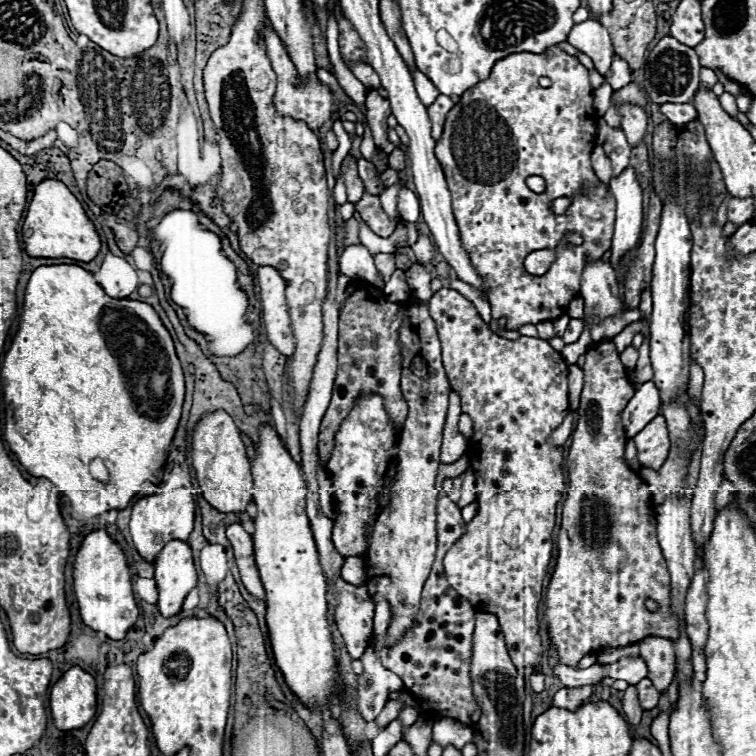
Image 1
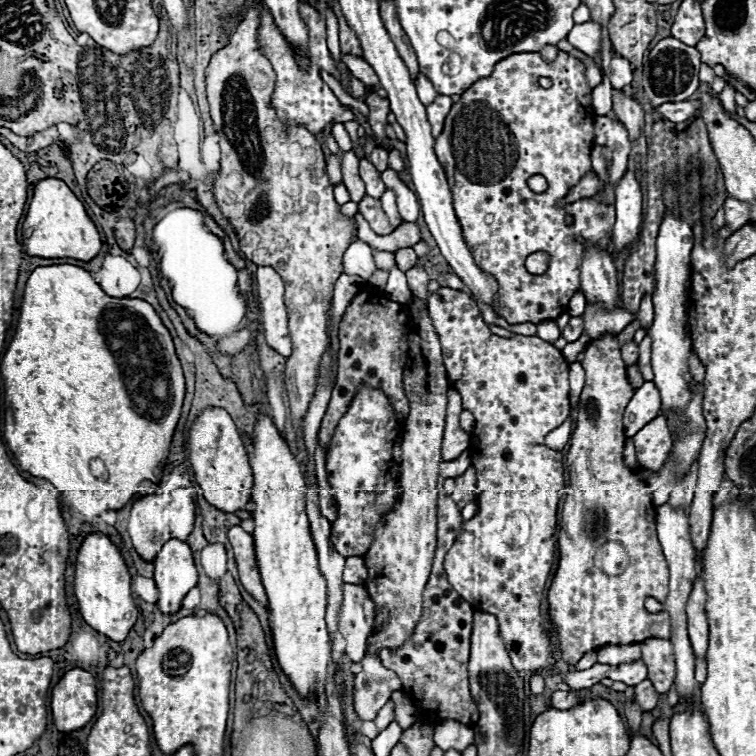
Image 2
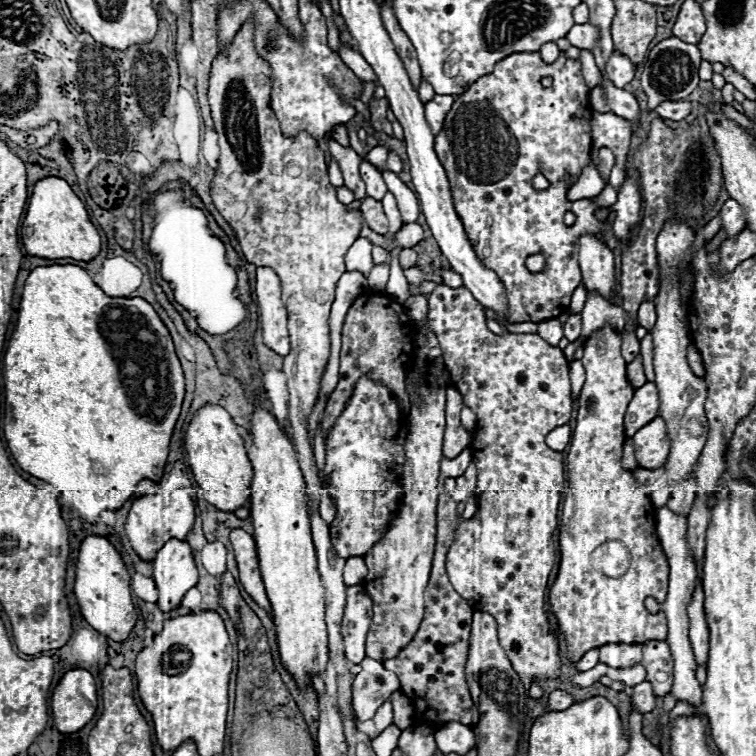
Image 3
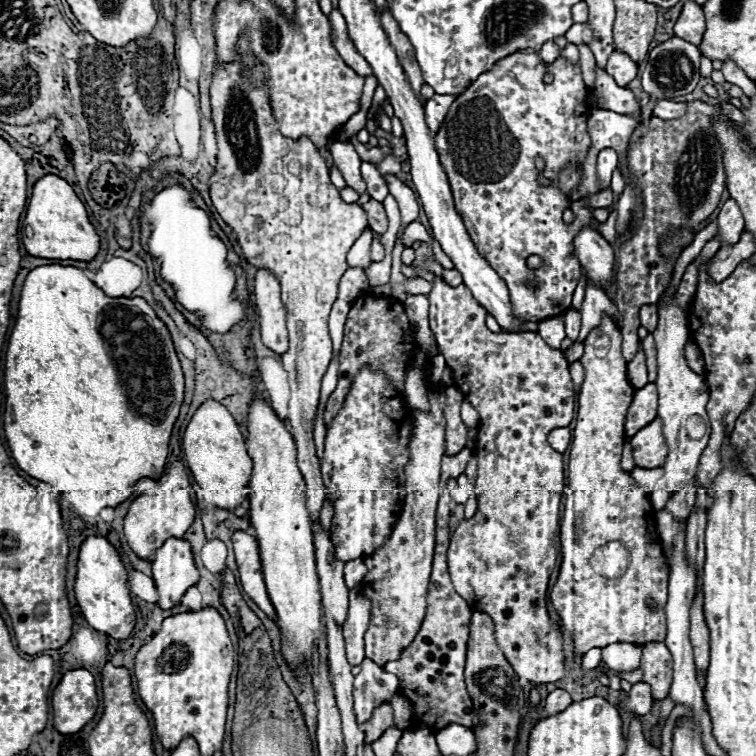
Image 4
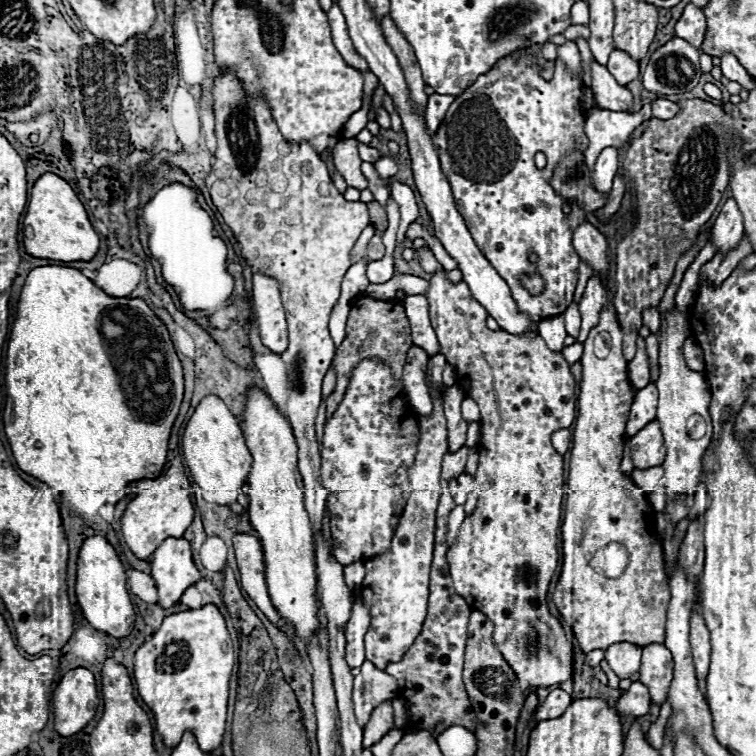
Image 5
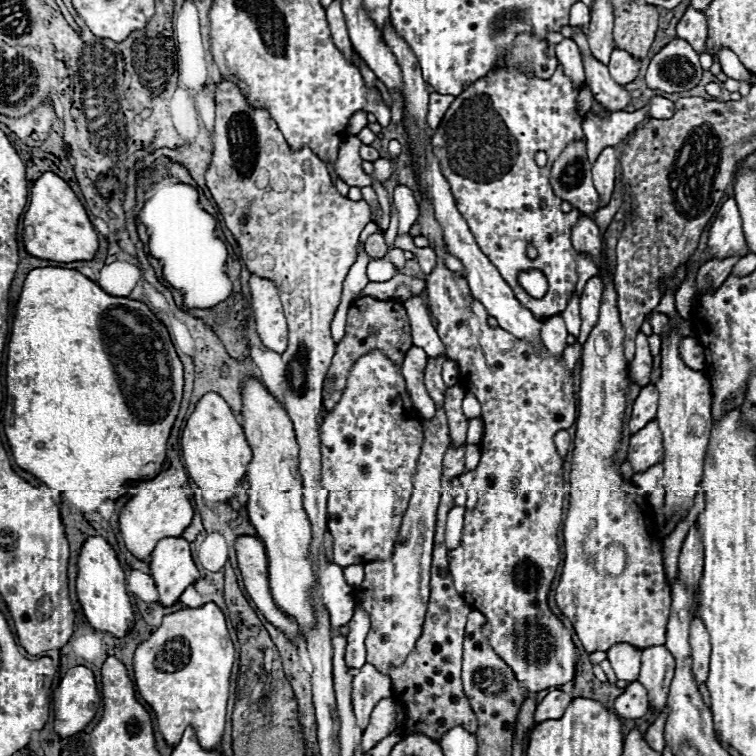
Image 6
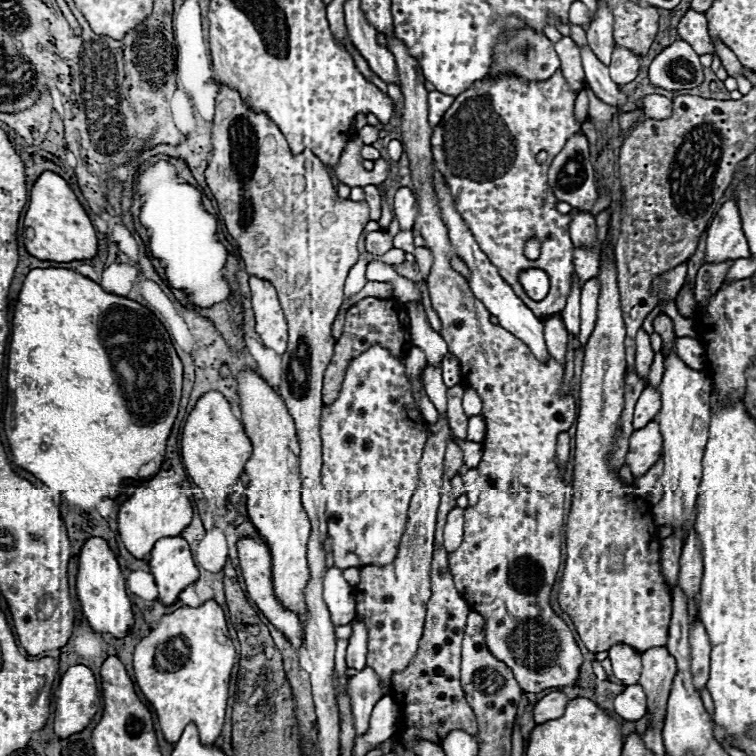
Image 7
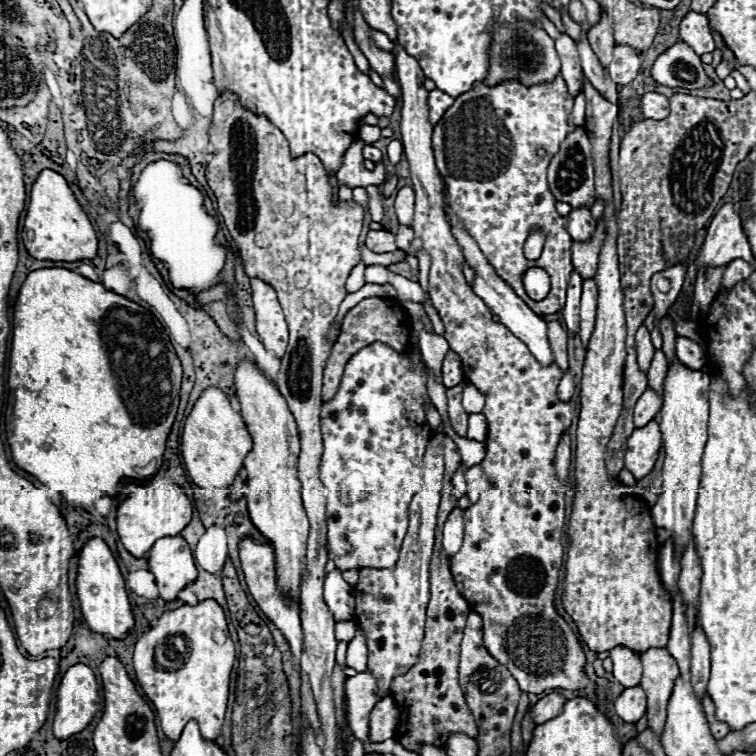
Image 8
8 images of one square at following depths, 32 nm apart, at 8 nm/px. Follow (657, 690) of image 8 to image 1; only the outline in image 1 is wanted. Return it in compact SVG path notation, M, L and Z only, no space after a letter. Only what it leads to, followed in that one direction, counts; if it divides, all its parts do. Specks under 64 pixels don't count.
M650 636L638 642L638 646L642 658L648 664L648 678L660 692L664 692L674 678L674 642L668 638Z

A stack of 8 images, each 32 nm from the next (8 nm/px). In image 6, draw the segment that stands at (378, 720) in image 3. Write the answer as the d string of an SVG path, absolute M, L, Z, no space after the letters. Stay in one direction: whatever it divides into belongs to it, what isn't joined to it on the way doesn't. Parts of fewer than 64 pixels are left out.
M386 698L382 702L378 702L378 706L374 708L372 716L370 716L370 724L366 728L364 740L360 742L360 752L370 750L372 746L376 746L382 738L386 738L392 730L396 730L396 712L394 712L394 700Z

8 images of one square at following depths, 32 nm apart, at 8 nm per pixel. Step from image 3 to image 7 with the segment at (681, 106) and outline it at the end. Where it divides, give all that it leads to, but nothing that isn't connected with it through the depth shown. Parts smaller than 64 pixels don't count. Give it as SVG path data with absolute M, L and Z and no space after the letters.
M650 94L644 100L644 114L646 114L646 118L654 118L654 120L670 118L672 100L668 100L668 98L660 96L660 94Z

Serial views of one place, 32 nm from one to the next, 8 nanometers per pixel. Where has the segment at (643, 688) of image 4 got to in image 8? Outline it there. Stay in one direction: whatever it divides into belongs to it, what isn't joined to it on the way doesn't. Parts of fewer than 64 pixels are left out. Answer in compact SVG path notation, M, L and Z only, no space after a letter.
M640 686L626 688L614 702L616 714L624 722L638 722L646 714L646 694Z

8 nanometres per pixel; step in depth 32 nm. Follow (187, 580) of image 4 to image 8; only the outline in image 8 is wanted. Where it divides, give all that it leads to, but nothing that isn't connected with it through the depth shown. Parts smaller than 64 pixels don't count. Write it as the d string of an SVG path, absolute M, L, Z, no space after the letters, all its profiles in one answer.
M166 536L154 542L148 556L150 572L156 576L160 598L176 600L178 592L198 578L192 552L182 536Z

